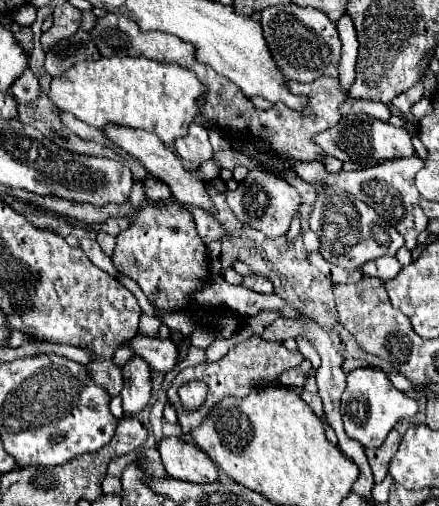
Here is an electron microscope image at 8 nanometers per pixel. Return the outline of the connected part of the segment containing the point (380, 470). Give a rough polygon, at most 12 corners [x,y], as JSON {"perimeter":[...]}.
{"perimeter":[[391,431],[379,449],[367,449],[367,459],[381,483],[389,471],[401,435]]}

